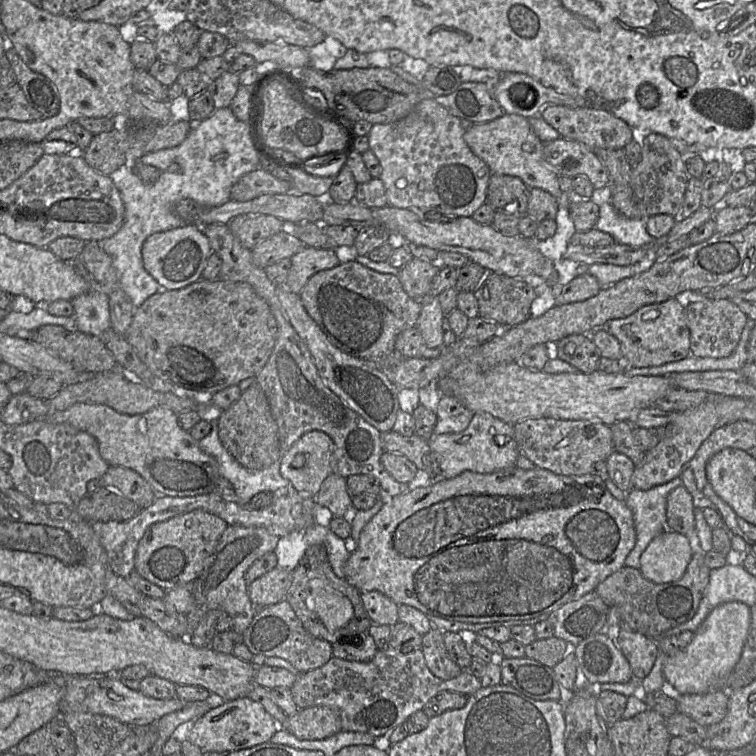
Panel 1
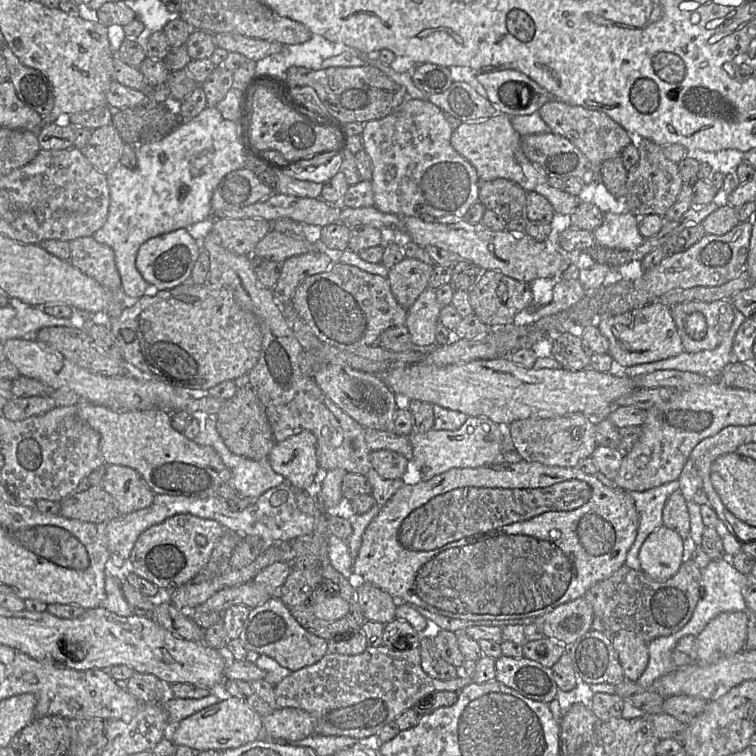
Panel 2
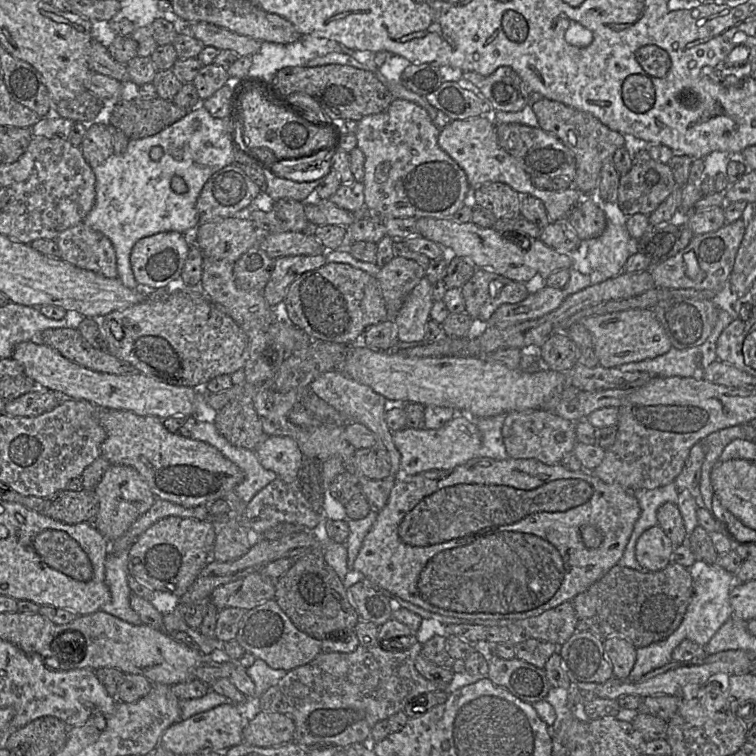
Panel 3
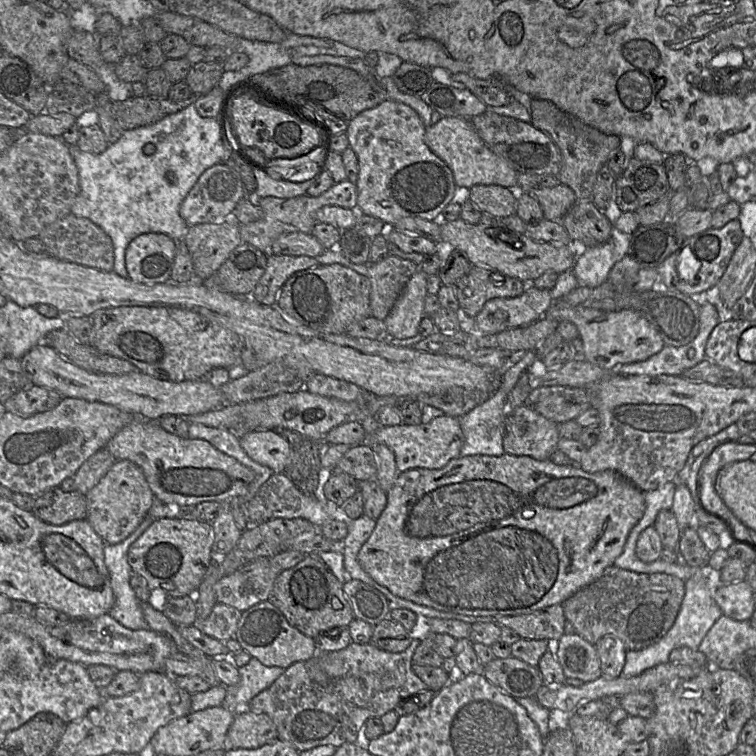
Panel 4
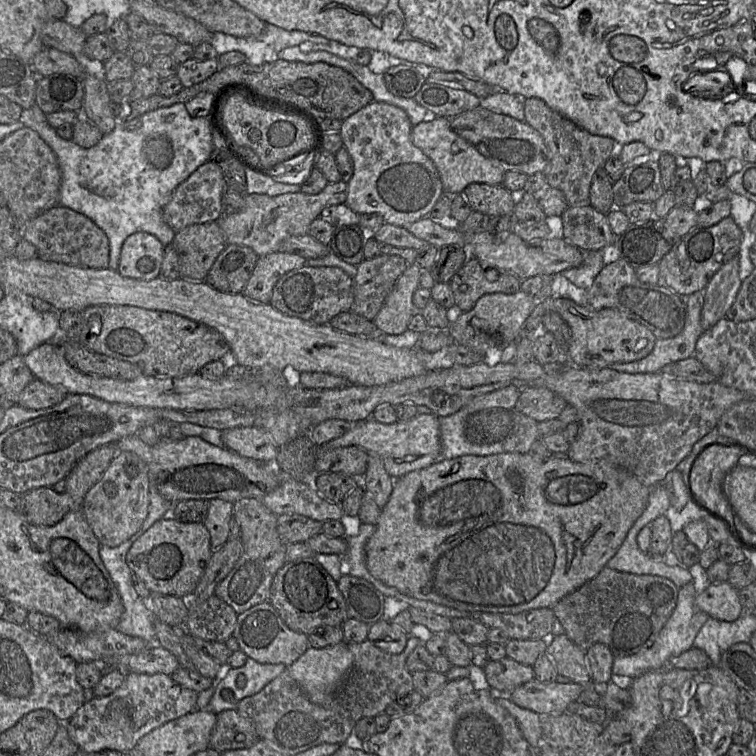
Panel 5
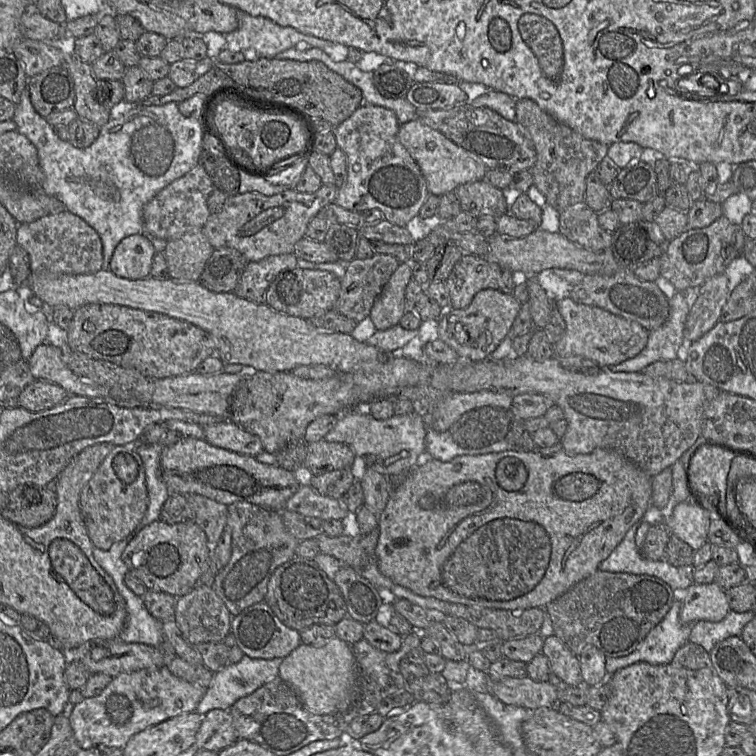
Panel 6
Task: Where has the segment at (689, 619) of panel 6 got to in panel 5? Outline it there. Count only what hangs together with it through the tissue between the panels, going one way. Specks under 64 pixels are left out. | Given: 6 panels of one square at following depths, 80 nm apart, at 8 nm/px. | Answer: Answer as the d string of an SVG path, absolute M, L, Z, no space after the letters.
M728 582L711 583L705 590L697 592L694 602L711 618L723 621L735 621L744 613L738 590Z

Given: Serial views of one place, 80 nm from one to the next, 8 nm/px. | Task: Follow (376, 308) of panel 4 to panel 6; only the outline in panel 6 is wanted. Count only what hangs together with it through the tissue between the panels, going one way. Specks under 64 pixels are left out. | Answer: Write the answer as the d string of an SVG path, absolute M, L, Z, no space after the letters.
M380 253L367 259L351 260L346 264L346 273L341 279L340 294L334 309L357 323L368 318L374 301L399 264L400 261L394 256Z

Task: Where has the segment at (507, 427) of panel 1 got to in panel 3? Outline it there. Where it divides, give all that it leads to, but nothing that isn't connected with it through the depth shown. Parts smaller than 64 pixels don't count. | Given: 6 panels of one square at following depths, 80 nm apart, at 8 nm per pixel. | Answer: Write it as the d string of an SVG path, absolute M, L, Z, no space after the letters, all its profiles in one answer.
M456 414L452 420L438 429L405 427L394 431L392 438L401 456L400 471L405 475L454 468L477 457L481 447L481 435L475 419L467 414Z

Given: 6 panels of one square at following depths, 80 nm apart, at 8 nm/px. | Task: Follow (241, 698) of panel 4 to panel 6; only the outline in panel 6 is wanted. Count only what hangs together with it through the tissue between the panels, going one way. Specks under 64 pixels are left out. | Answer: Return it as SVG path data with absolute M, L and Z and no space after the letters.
M245 655L236 664L214 672L195 712L205 715L213 709L229 710L240 698L250 695L279 675L281 658L259 659Z

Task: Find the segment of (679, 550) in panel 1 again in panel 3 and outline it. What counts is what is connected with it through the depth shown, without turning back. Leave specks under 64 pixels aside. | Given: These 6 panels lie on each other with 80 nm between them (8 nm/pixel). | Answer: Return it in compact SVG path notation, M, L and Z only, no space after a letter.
M658 525L645 530L638 538L635 556L648 571L664 569L671 563L674 545Z

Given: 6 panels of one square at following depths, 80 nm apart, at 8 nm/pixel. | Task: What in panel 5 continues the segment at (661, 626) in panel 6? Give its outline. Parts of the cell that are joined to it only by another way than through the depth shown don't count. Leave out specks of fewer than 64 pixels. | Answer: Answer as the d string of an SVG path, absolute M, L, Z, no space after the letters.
M689 582L680 587L676 606L652 645L641 649L635 654L614 657L612 674L618 675L619 677L635 678L645 672L669 666L669 661L672 657L678 656L693 647L697 633L710 617L707 613L696 607L694 602L696 594L697 591L693 582Z

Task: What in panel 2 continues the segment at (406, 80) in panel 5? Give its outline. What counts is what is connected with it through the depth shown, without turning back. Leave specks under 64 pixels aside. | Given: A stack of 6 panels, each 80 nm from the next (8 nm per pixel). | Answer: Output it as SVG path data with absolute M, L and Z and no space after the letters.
M433 63L415 65L408 73L414 85L425 94L444 92L454 82L448 67Z

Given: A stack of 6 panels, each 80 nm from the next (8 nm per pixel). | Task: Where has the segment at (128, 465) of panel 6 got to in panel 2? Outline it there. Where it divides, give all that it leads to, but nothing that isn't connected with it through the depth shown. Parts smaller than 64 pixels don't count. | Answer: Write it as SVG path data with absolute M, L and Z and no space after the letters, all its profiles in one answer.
M107 465L100 485L113 498L119 516L146 508L155 494L141 475L131 467Z

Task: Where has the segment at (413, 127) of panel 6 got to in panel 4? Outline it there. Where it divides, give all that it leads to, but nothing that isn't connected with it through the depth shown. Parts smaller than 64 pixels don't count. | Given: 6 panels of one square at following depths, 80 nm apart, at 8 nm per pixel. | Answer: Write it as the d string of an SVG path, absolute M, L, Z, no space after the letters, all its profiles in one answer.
M444 116L440 121L426 127L424 141L430 150L442 159L451 169L456 185L460 189L460 196L464 196L474 185L500 185L509 189L521 190L518 187L518 173L500 156L496 155L474 130L468 118Z

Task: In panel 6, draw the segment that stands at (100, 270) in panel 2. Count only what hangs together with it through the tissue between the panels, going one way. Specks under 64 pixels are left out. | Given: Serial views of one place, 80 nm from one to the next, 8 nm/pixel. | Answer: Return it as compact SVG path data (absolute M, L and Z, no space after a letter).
M67 210L19 224L16 241L29 255L31 274L58 277L90 274L102 269L103 245L99 234L85 220Z

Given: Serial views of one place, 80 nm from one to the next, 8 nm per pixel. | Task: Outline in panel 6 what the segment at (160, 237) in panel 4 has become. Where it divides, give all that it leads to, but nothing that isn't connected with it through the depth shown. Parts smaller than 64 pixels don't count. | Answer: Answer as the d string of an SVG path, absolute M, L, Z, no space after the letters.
M133 234L122 239L116 246L109 269L117 276L141 279L150 276L156 250L144 234Z

